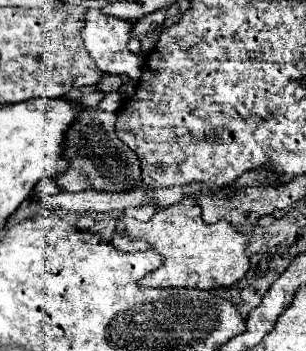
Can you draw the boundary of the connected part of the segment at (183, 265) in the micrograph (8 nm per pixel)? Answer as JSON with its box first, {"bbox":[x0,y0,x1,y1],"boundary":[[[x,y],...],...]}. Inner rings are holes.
{"bbox":[112,201,250,289],"boundary":[[[194,201],[178,203],[178,207],[166,207],[162,211],[156,211],[148,223],[140,223],[136,219],[122,215],[122,227],[118,223],[116,235],[112,243],[122,251],[156,249],[164,257],[164,265],[140,281],[144,287],[190,287],[190,289],[228,287],[242,279],[250,269],[250,261],[246,255],[248,237],[226,221],[218,221],[214,225],[204,223]]]}

